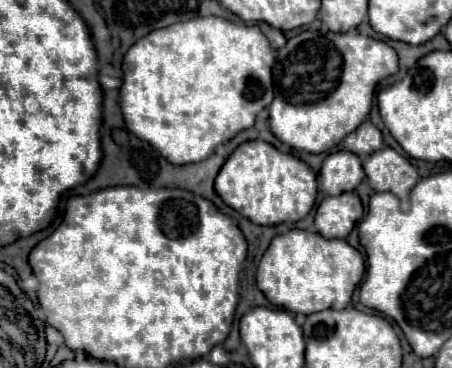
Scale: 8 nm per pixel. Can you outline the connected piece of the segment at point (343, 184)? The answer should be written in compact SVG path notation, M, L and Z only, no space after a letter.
M346 149L330 153L317 174L318 189L326 195L354 191L362 179L364 169L360 159Z

